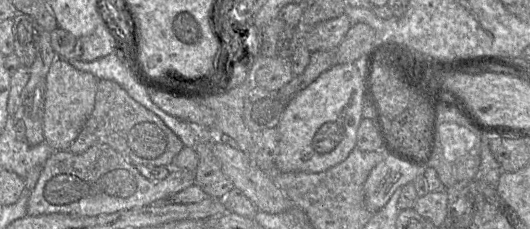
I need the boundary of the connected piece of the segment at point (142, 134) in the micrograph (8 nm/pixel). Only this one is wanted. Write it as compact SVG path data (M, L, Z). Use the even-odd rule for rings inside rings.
M112 80L98 81L95 105L77 138L68 150L80 154L96 144L107 144L131 164L172 167L174 158L185 147L181 139L152 111L135 101L118 83Z

